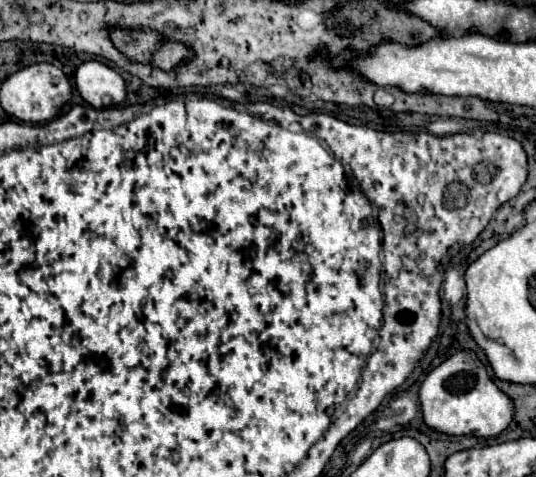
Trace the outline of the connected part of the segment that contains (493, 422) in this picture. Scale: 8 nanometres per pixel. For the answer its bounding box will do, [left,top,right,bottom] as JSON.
[418,351,512,437]

